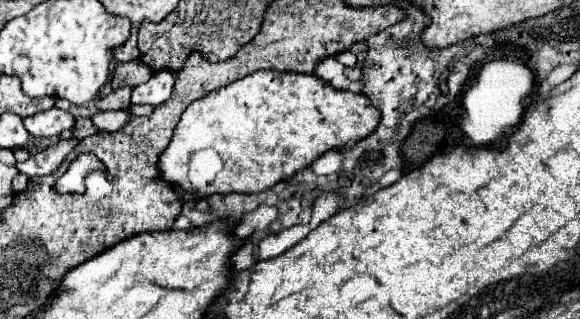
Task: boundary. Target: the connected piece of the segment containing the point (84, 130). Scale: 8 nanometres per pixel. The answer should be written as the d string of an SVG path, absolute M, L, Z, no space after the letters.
M78 118L76 120L76 132L74 132L74 138L86 138L86 136L92 136L92 134L98 134L98 128L92 124L92 120L88 118Z

